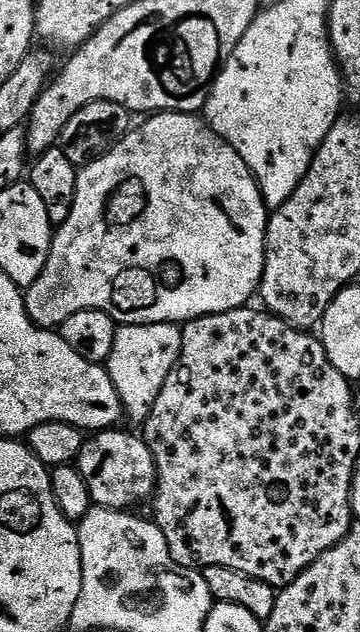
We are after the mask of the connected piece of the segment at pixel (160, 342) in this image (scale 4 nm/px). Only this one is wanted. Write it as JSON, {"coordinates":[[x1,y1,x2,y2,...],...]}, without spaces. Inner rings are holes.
{"coordinates":[[157,323,156,325,122,325,118,327,116,341,112,341,112,353,104,366,110,374,112,385,116,385,116,393,122,402,122,409,127,420,138,425,145,424,152,413,152,405,156,405,156,397,160,397,160,389,164,389,164,381,168,381,168,373,176,365,180,357,182,344,182,327,176,323]]}

